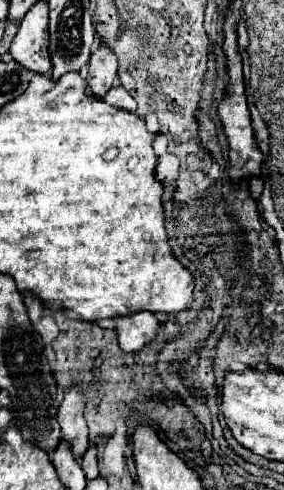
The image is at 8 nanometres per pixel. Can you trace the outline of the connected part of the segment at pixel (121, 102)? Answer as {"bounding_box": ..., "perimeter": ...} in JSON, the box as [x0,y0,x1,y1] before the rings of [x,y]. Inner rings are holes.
{"bounding_box":[104,85,136,111],"perimeter":[[[120,85],[120,87],[112,87],[106,95],[104,95],[104,101],[118,107],[118,109],[126,109],[126,111],[136,111],[136,101],[134,97]]]}

